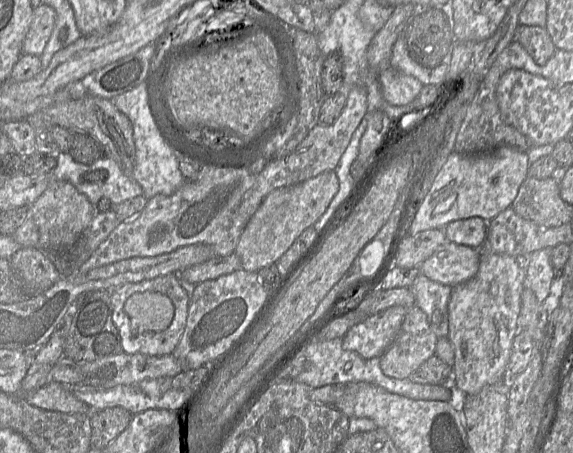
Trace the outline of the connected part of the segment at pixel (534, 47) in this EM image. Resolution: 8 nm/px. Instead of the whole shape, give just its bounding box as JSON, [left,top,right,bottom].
[514,25,556,65]

